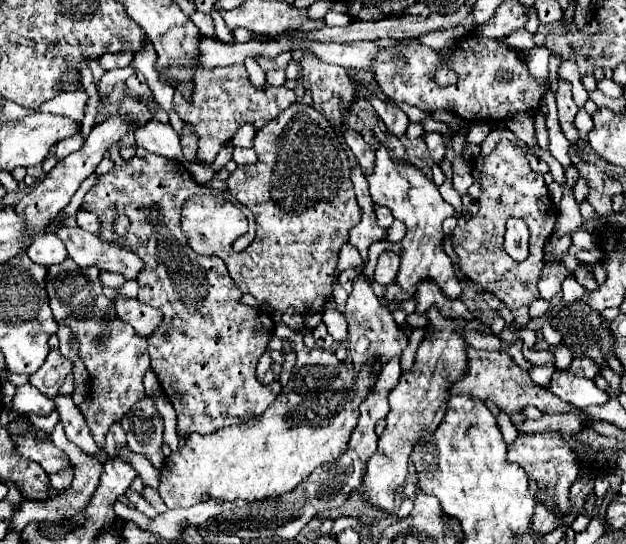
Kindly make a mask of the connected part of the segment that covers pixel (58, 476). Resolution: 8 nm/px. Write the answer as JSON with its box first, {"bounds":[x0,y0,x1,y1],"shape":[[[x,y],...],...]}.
{"bounds":[50,466,72,492],"shape":[[[66,466],[64,470],[60,470],[60,472],[56,472],[56,474],[50,474],[50,482],[52,482],[52,486],[54,488],[58,488],[60,492],[62,490],[66,490],[66,488],[70,488],[70,484],[72,484],[72,468],[70,466]]]}

